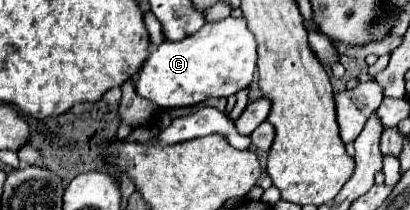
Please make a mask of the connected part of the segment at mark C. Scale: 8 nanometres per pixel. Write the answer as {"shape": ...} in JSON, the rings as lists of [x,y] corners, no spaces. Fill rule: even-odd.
{"shape":[[[228,16],[218,22],[206,22],[198,32],[184,38],[182,42],[162,42],[156,52],[150,54],[150,58],[144,62],[136,76],[136,92],[142,98],[148,98],[150,102],[158,104],[160,108],[178,108],[178,106],[194,106],[196,102],[204,102],[206,98],[214,96],[232,96],[238,90],[246,88],[256,72],[256,42],[254,34],[246,26],[246,18],[234,18]]]}

